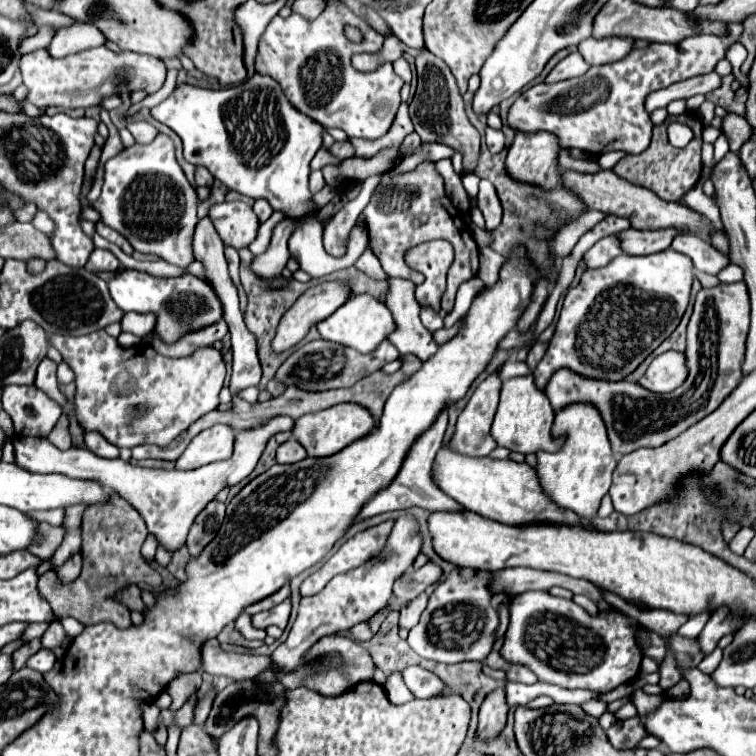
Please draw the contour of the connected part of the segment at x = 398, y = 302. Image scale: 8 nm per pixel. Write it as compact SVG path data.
M389 278L387 306L397 322L397 332L389 338L401 356L413 354L421 362L431 358L439 350L439 344L433 340L433 334L419 320L419 304L415 300L415 284L401 278Z

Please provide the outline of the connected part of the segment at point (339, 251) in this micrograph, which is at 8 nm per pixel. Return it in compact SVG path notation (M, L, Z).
M341 210L323 230L323 246L331 256L343 256L351 228L355 226L355 212Z

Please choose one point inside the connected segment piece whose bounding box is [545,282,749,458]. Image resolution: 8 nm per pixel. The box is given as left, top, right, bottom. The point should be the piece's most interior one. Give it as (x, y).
(635, 417)

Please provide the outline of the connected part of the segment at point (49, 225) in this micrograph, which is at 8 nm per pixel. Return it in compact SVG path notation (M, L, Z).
M37 212L37 214L35 214L35 218L31 220L31 224L33 224L39 232L43 232L45 236L53 236L53 232L55 232L53 220L51 220L45 212Z

